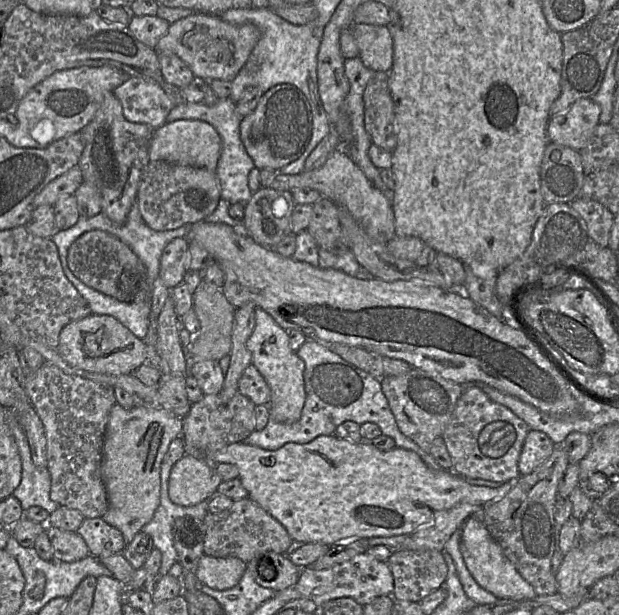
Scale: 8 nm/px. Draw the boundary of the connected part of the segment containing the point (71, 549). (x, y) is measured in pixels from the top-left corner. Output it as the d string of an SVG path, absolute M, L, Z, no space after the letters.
M46 525L48 538L53 547L54 560L75 562L90 555L84 539L77 533Z

